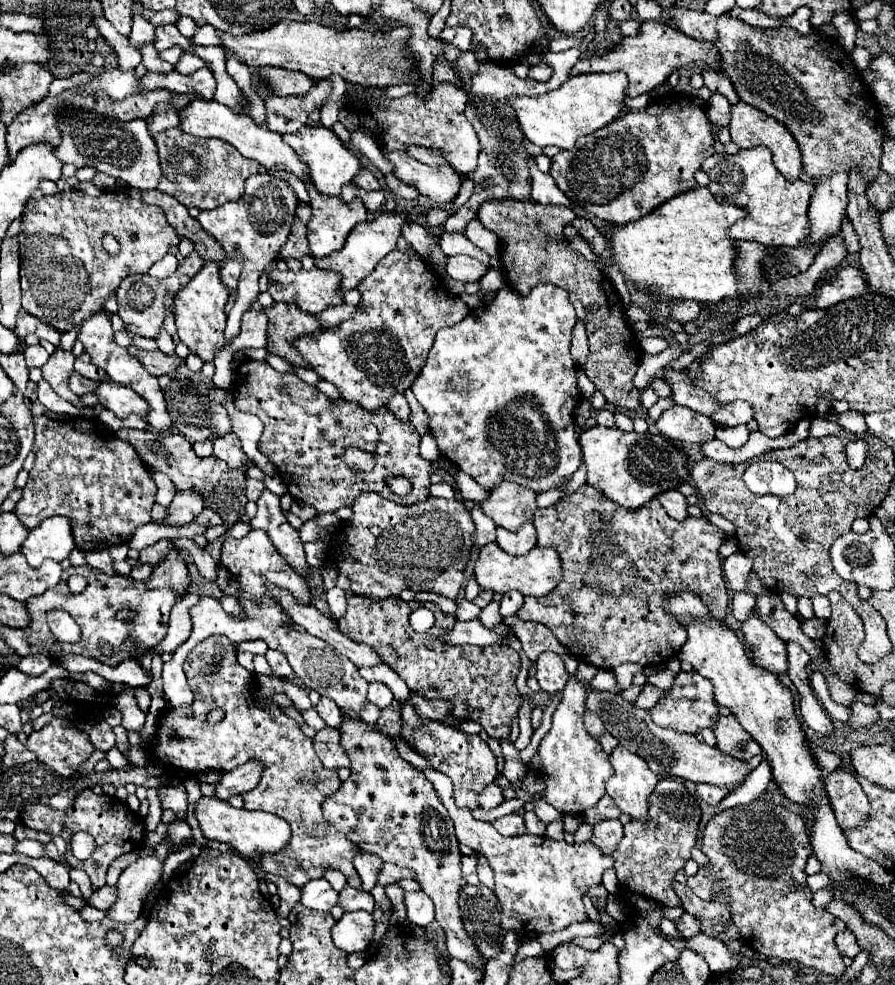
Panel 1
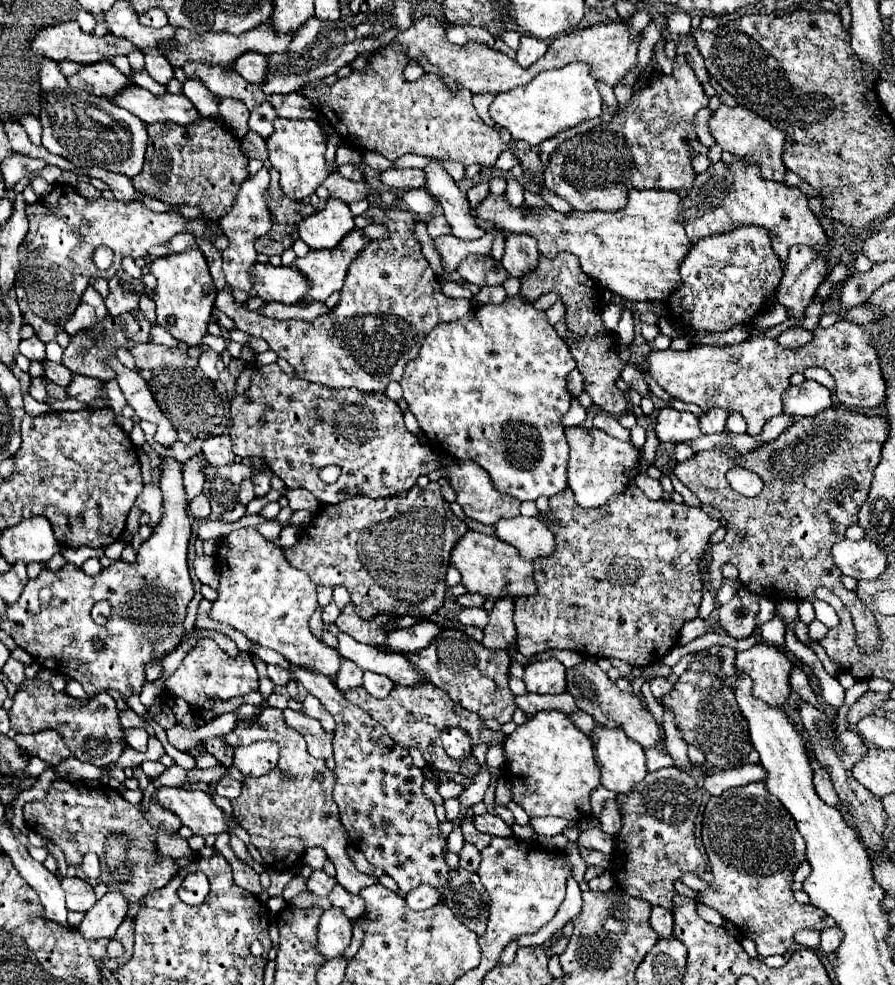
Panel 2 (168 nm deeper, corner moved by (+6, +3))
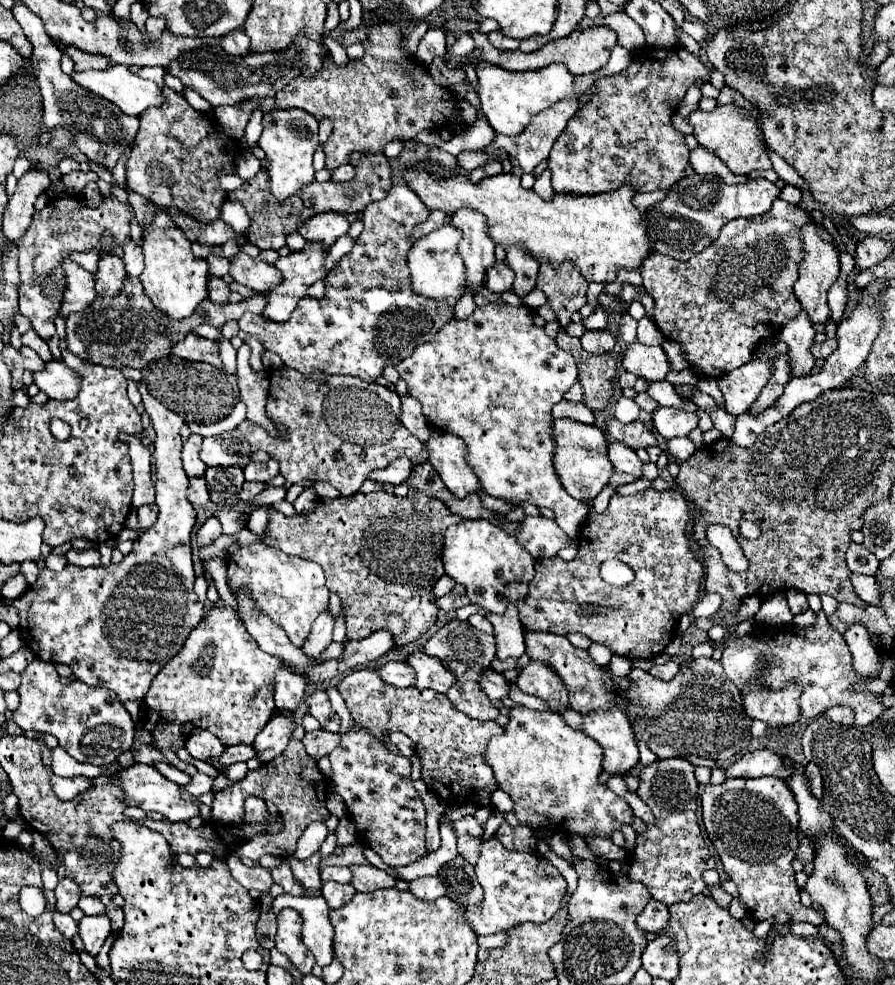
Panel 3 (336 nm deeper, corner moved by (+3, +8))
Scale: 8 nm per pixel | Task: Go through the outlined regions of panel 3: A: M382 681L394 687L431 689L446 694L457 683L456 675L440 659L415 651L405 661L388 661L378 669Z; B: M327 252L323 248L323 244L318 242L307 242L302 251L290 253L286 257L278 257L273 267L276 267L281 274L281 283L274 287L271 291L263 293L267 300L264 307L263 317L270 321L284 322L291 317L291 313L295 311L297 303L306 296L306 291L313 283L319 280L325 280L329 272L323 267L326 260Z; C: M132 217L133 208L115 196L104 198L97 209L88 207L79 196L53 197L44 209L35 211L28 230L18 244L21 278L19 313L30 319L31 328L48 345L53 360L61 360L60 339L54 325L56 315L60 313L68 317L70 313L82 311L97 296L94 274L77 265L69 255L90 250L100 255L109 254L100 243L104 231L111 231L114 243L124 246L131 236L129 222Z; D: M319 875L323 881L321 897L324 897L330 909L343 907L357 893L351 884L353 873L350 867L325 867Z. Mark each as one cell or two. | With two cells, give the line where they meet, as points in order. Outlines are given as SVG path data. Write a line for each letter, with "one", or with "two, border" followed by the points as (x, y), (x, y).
A: two, border (404, 662), (415, 674), (415, 685)
B: one
C: two, border (68, 258), (66, 257), (60, 264), (65, 282), (59, 312)
D: two, border (323, 882), (333, 880), (350, 884)

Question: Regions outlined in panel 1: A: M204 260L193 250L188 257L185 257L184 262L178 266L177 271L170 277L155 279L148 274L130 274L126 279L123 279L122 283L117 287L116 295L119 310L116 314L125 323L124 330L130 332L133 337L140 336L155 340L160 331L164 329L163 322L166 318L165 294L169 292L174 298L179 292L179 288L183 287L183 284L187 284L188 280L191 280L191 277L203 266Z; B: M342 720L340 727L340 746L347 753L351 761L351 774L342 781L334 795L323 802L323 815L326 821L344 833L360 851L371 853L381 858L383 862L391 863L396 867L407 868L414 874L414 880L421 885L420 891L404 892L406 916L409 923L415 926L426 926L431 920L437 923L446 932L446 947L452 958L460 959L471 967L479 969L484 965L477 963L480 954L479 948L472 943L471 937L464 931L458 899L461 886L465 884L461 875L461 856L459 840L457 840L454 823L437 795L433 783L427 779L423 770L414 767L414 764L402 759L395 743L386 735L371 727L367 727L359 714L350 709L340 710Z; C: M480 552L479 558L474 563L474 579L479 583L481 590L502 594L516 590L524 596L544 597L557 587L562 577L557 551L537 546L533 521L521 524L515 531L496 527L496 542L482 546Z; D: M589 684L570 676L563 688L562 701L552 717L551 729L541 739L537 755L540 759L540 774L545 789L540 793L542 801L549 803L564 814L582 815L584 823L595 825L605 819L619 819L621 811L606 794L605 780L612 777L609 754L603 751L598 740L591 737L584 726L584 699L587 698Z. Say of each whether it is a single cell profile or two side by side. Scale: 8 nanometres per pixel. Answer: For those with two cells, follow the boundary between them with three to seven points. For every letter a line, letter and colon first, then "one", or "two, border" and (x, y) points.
A: one
B: two, border (420, 891), (422, 890), (432, 901), (435, 919)
C: two, border (495, 542), (510, 554), (523, 554), (533, 546), (536, 546)
D: two, border (606, 794), (593, 804), (581, 814)

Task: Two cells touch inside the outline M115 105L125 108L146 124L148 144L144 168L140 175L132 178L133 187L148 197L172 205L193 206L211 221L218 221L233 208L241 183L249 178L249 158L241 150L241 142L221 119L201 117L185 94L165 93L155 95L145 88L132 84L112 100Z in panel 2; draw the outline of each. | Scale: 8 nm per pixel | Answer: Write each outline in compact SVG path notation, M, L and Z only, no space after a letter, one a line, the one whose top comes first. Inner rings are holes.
M132 84L120 92L112 102L137 116L146 125L170 122L186 126L201 119L199 111L182 93L155 95Z
M206 119L194 121L186 126L170 122L157 122L146 125L148 144L144 168L140 175L132 178L133 187L138 192L146 193L148 197L156 198L172 205L193 206L211 221L218 221L233 208L235 197L241 183L249 178L247 166L249 158L241 150L241 142L221 119Z

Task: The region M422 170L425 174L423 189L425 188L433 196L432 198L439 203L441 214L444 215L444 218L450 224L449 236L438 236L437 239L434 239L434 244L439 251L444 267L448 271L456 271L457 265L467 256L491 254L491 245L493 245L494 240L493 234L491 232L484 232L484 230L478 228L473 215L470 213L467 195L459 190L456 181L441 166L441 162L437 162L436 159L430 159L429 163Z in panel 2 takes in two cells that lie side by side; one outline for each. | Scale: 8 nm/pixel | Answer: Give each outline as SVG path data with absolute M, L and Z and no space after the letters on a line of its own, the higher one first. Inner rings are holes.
M430 159L422 170L425 174L423 189L439 203L441 214L450 224L450 233L457 238L472 241L482 238L486 232L478 228L470 213L467 195L459 190L456 181L441 166L441 162Z
M486 232L482 238L473 241L457 238L450 233L449 236L438 236L437 239L434 239L434 244L439 251L444 267L448 271L456 271L457 265L467 256L491 254L493 238L491 232Z

